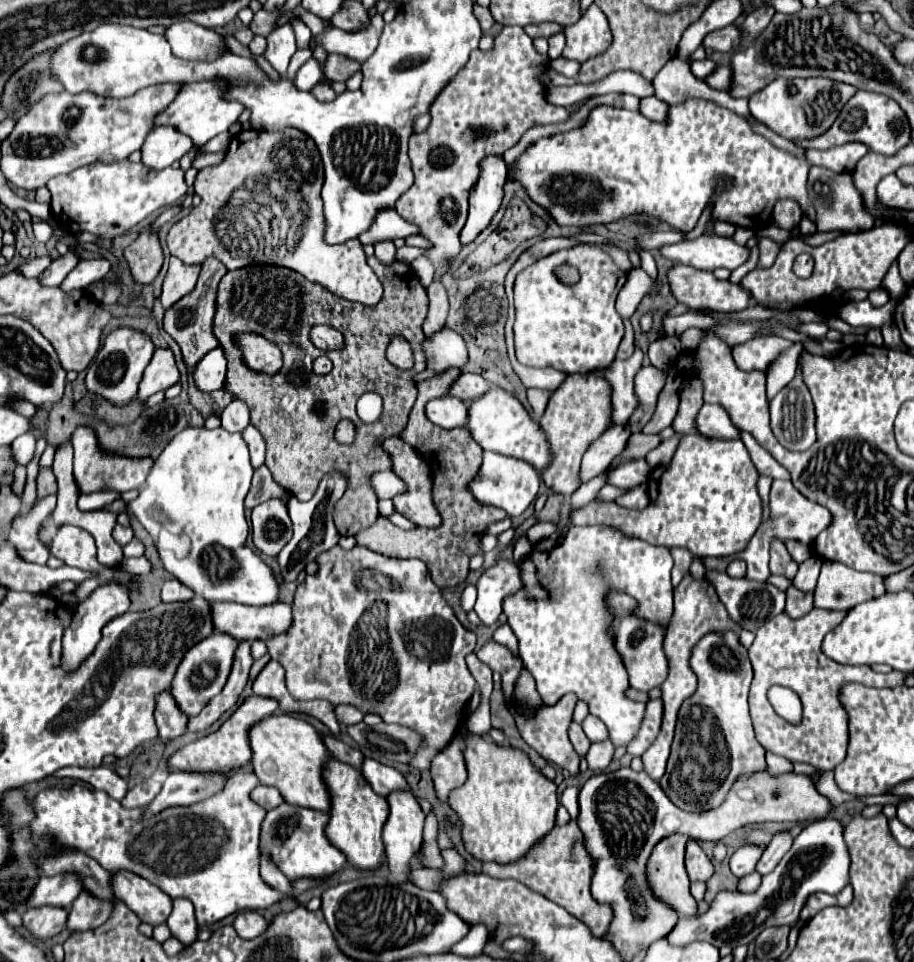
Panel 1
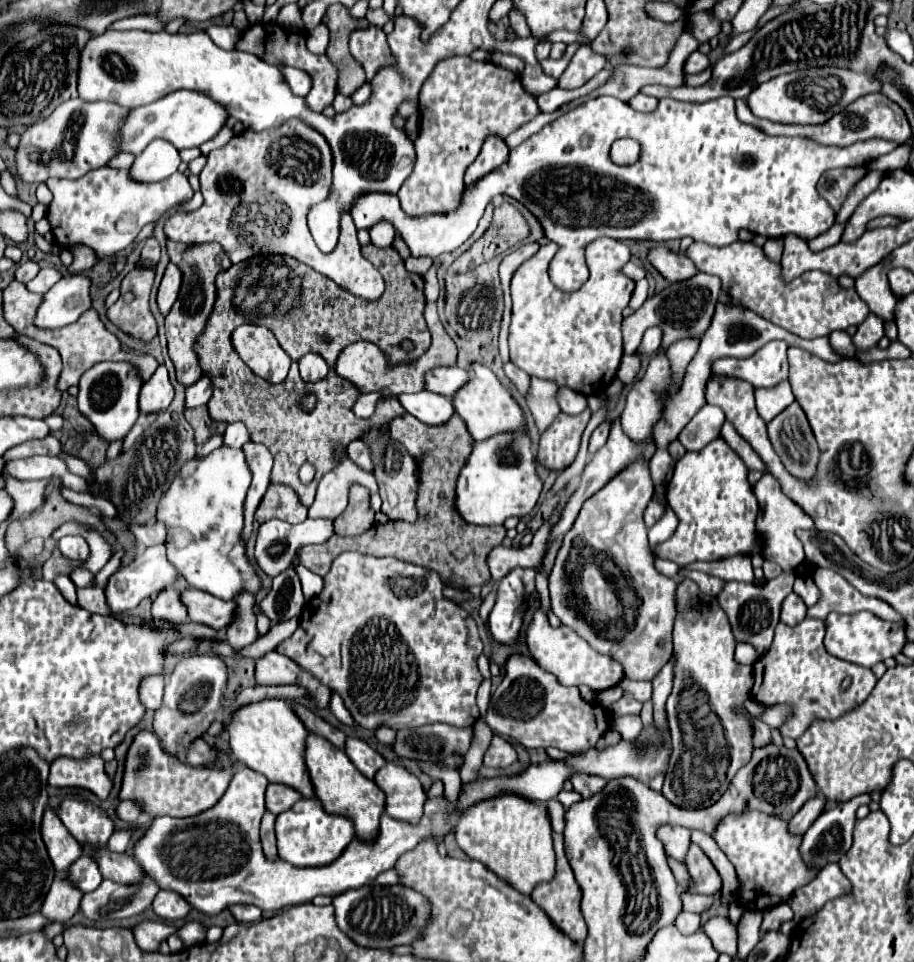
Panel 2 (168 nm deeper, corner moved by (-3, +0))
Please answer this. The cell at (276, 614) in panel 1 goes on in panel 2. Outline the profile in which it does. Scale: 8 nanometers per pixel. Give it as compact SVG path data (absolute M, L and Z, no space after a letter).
M196 589L182 591L180 601L186 605L190 621L208 625L212 629L226 629L228 621L232 621L232 611L236 611L234 601L220 601L218 597Z

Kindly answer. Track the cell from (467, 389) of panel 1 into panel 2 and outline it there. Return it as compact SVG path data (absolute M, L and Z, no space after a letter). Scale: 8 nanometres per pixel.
M456 365L436 367L424 375L424 389L444 395L444 397L452 397L452 393L456 393L456 389L464 385L464 381L468 381L468 371Z

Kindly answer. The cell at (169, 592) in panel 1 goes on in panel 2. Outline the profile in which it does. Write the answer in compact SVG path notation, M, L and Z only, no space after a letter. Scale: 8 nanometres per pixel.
M166 589L152 603L152 619L168 621L174 625L188 623L188 613L184 605L180 605L180 593L176 589Z

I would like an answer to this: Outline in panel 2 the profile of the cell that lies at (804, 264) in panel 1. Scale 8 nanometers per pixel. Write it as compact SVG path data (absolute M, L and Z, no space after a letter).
M734 241L724 247L692 243L686 255L698 271L718 275L722 279L722 293L730 293L734 303L752 309L766 321L784 327L802 339L826 337L836 329L846 331L850 325L860 325L868 317L868 307L860 301L856 289L844 289L837 278L822 271L808 271L786 283L780 265L770 261L762 247L754 243Z

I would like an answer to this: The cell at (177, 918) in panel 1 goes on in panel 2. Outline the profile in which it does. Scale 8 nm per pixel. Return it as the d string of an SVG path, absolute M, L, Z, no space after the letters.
M158 891L158 895L154 897L154 903L152 903L152 909L156 915L160 915L162 919L168 919L168 921L180 921L188 915L190 911L190 905L184 901L184 897L180 897L178 893L174 891Z

